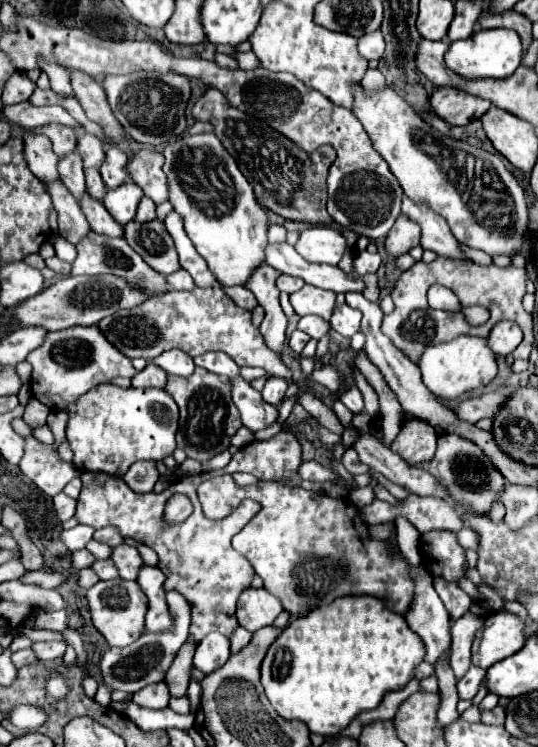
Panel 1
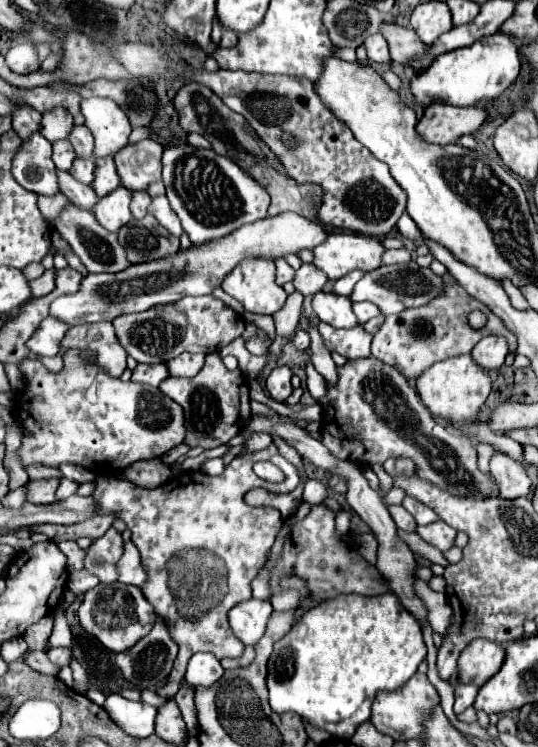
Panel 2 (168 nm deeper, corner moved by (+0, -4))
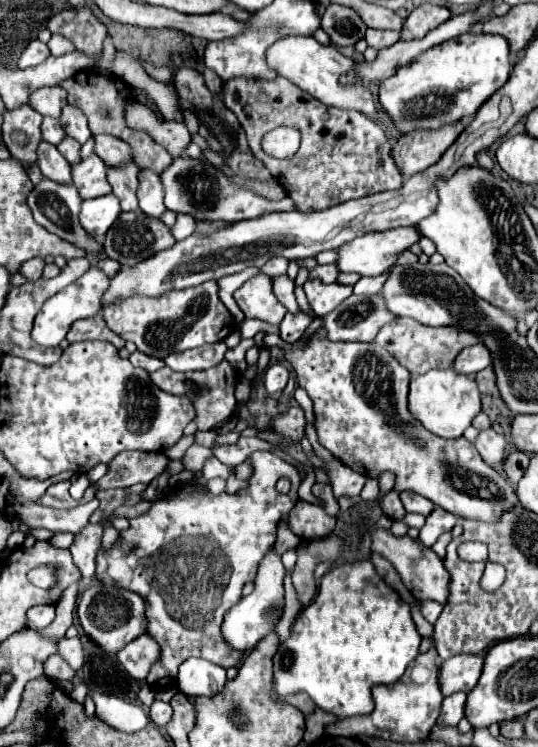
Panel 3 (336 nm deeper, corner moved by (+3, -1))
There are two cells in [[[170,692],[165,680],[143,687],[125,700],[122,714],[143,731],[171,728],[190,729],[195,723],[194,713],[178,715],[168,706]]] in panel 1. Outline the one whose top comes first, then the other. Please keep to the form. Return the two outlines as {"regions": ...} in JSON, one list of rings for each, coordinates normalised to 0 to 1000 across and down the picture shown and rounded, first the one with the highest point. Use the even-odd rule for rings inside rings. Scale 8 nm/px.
{"regions":[[[[307,910],[266,920],[260,925],[243,929],[243,938],[277,946],[277,949],[305,949],[316,938],[316,926]]],[[[236,934],[227,956],[242,963],[253,973],[266,979],[294,979],[318,975],[353,976],[362,968],[361,954],[331,957],[316,946],[305,949],[277,949],[255,944],[243,934]]]]}

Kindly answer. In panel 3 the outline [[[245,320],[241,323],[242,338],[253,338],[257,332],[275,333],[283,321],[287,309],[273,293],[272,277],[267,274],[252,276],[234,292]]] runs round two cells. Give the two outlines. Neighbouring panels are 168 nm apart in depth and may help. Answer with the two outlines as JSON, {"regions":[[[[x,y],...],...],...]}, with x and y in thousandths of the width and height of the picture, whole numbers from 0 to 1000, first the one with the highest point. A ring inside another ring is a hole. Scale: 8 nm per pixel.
{"regions":[[[[491,365],[457,375],[435,391],[435,402],[455,427],[476,427],[515,438],[535,418],[507,392],[506,371]]],[[[455,427],[446,435],[448,451],[455,454],[474,451],[478,444],[511,446],[517,443],[515,436],[476,427]]]]}

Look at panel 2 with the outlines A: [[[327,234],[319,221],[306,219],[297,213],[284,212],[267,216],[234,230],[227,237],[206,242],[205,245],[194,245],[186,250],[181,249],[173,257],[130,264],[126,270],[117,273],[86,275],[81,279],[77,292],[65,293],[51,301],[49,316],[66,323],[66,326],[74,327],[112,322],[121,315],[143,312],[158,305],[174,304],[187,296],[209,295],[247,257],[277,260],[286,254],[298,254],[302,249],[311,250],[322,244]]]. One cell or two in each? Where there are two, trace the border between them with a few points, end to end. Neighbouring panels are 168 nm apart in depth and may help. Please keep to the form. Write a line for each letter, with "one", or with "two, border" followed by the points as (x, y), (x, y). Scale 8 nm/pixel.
A: one

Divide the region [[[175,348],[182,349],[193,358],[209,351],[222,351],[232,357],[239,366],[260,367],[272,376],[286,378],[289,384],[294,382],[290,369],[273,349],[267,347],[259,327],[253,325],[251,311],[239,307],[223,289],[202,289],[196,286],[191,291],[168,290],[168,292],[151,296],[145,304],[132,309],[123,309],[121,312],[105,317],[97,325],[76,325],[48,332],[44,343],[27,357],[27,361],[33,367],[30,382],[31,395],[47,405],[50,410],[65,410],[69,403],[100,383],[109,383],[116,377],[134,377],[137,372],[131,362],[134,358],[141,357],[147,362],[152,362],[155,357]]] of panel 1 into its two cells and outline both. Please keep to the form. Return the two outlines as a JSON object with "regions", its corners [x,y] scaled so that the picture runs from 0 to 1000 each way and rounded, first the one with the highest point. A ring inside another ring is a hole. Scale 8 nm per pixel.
{"regions":[[[[364,383],[355,390],[312,388],[281,396],[270,407],[195,424],[182,438],[197,455],[242,482],[262,478],[283,485],[288,478],[325,466],[359,479],[388,470],[413,470],[444,490],[483,491],[506,503],[532,506],[537,514],[546,511],[539,494],[507,467],[496,465],[481,438],[470,435],[467,416],[444,411],[409,386]]],[[[182,434],[89,444],[82,459],[52,474],[50,483],[61,491],[58,529],[93,549],[121,549],[128,539],[186,513],[203,513],[216,505],[243,506],[255,498],[242,479],[197,455]]]]}

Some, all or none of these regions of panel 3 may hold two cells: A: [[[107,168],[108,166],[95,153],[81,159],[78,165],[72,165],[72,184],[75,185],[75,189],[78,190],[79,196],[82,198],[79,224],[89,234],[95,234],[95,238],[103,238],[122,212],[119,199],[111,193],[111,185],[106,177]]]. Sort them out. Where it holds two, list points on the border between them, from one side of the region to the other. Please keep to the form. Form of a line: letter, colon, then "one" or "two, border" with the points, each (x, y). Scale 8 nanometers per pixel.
A: two, border (110, 193), (96, 197), (82, 201)

